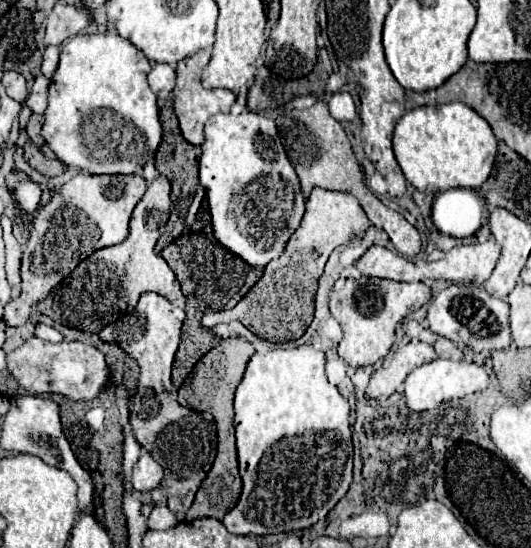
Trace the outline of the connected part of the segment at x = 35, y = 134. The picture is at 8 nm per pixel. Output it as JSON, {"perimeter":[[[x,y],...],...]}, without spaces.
{"perimeter":[[[31,115],[31,119],[29,119],[29,123],[27,123],[27,133],[29,133],[29,137],[31,137],[31,141],[39,147],[39,145],[43,145],[43,137],[41,137],[41,125],[43,125],[43,115]]]}

